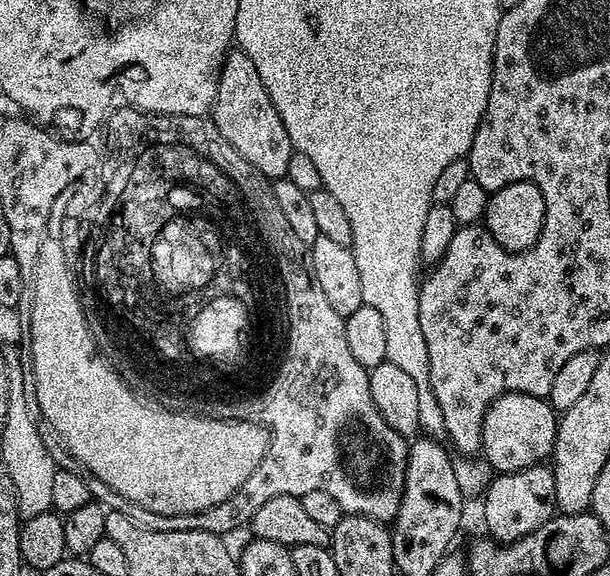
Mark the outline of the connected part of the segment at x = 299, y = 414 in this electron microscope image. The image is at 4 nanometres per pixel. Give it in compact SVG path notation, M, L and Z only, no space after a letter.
M262 177L260 188L256 188L256 196L258 194L266 194L266 204L260 204L266 208L264 216L266 220L262 222L264 234L267 234L268 242L271 243L272 250L279 255L280 266L286 272L288 284L288 294L290 294L290 316L292 316L291 331L291 353L290 358L286 360L286 368L283 381L280 386L272 394L270 404L266 404L266 408L258 416L259 421L270 431L268 440L268 451L266 456L262 456L262 464L258 468L254 468L254 472L250 476L250 480L246 480L246 484L242 484L242 488L238 488L238 492L234 492L234 496L230 496L226 500L222 500L222 504L214 504L214 508L206 508L202 512L190 512L189 514L179 514L178 516L162 516L158 512L150 512L150 508L142 508L142 504L134 504L134 500L126 500L126 496L118 496L118 492L114 492L114 488L110 488L110 484L105 484L102 480L98 480L98 476L90 473L84 474L86 480L86 488L90 488L90 496L92 501L100 503L105 511L113 510L114 512L122 512L122 516L134 523L138 528L143 530L153 530L154 532L210 532L211 534L219 534L221 536L229 536L235 532L239 526L247 527L252 521L254 512L258 512L258 508L262 508L262 504L266 504L266 500L274 500L274 496L294 496L299 498L301 494L306 492L326 492L330 496L334 496L334 500L338 500L338 504L344 509L345 514L361 514L367 518L376 518L385 524L391 523L396 517L400 501L402 500L402 492L404 491L404 477L406 476L406 464L408 463L408 447L405 435L394 432L390 428L390 424L386 424L386 420L378 412L378 408L374 404L374 400L370 396L370 380L368 379L369 367L358 364L358 360L354 360L354 356L350 352L350 344L346 341L346 324L344 323L345 315L334 312L334 308L330 308L330 303L326 300L326 295L322 288L319 287L317 277L311 272L310 262L308 259L308 248L304 242L299 240L294 233L294 228L287 223L286 216L282 213L282 208L278 205L277 197L274 196L272 182Z

